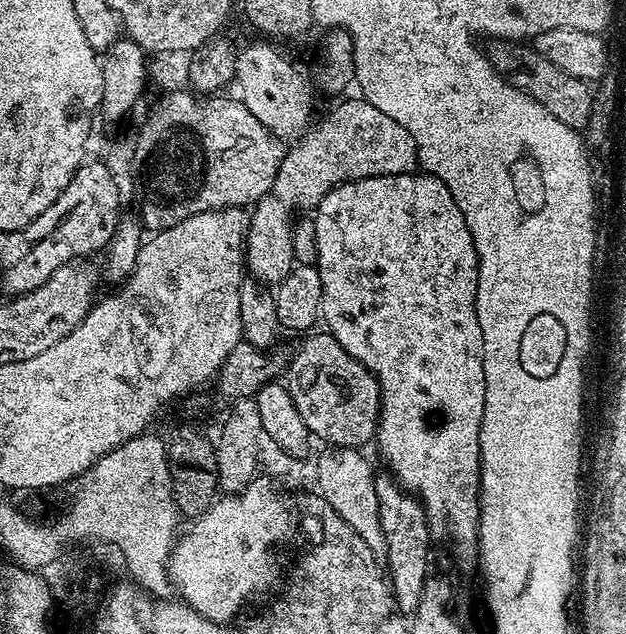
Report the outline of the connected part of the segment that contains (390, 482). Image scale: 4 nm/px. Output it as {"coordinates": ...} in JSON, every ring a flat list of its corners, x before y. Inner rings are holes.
{"coordinates":[[392,476,374,477,373,483,379,496,379,528,385,541,383,553,385,562,389,565,387,581,393,592,396,609,402,615,409,616,419,604,424,582,431,574,429,569,431,535,429,523,425,520,425,507,414,495,402,490,397,479]]}

